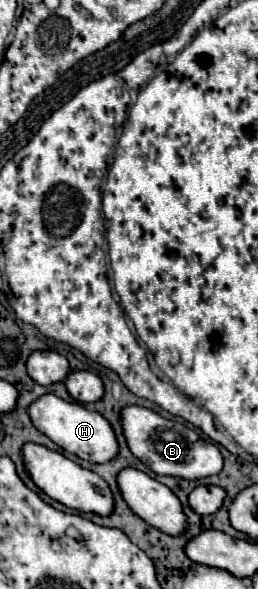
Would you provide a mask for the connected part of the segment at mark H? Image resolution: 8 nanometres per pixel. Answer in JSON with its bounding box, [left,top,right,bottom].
[29,393,119,463]

